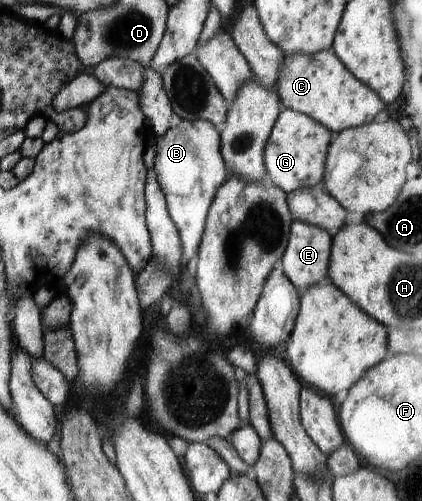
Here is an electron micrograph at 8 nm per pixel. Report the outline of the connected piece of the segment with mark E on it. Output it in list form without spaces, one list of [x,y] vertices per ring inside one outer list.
[[[294,220],[289,229],[289,237],[284,256],[281,258],[284,275],[296,290],[320,284],[329,275],[333,239],[318,227]]]

